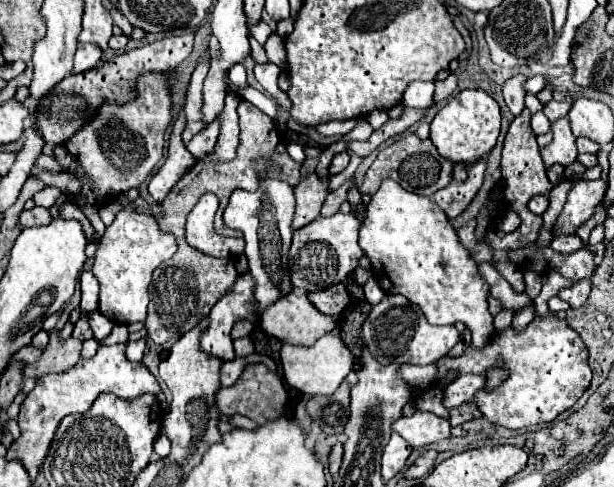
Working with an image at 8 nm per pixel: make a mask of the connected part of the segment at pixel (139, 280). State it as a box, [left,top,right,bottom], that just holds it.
[92,210,176,324]

